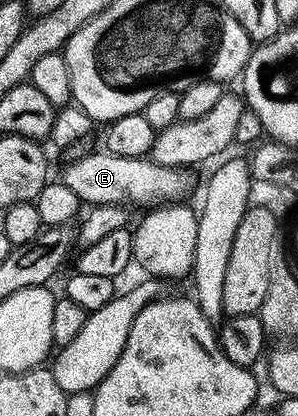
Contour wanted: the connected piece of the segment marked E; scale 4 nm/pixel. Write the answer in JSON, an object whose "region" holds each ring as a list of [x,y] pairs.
{"region":[[[108,152],[100,153],[85,154],[82,158],[75,159],[62,174],[59,174],[60,181],[65,182],[67,188],[71,188],[71,192],[75,192],[75,196],[79,196],[83,204],[128,204],[130,207],[156,208],[162,204],[177,204],[188,199],[185,197],[193,186],[193,178],[189,175],[192,173],[188,169],[155,164],[149,156],[132,158],[115,156]]]}

